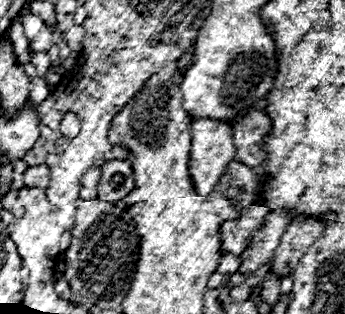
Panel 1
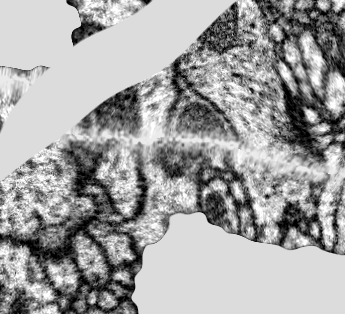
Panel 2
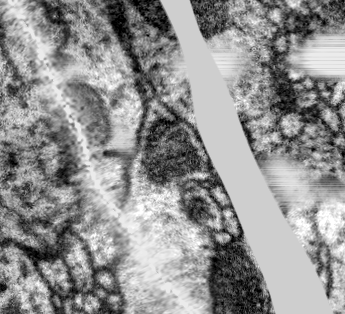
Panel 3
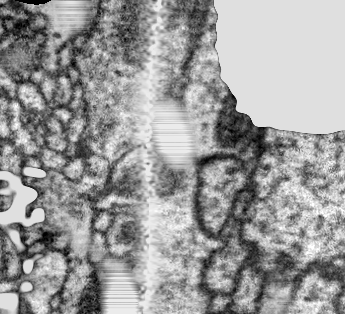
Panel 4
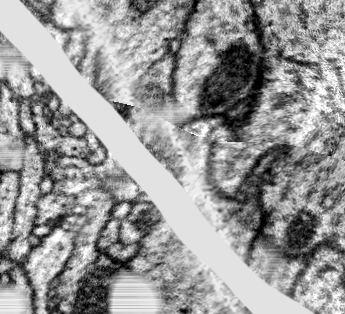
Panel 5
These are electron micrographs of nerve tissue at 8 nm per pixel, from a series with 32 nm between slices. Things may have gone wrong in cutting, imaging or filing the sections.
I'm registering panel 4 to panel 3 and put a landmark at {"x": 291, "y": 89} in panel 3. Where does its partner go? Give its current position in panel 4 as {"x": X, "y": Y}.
{"x": 68, "y": 129}

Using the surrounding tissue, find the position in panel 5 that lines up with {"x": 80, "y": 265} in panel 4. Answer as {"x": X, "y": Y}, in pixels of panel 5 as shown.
{"x": 87, "y": 248}

